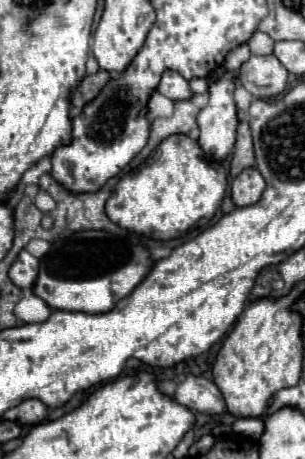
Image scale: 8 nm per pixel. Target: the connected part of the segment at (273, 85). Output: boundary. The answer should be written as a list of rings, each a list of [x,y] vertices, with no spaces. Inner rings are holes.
[[[250,56],[240,66],[240,84],[256,98],[274,98],[286,90],[288,70],[276,56]]]

